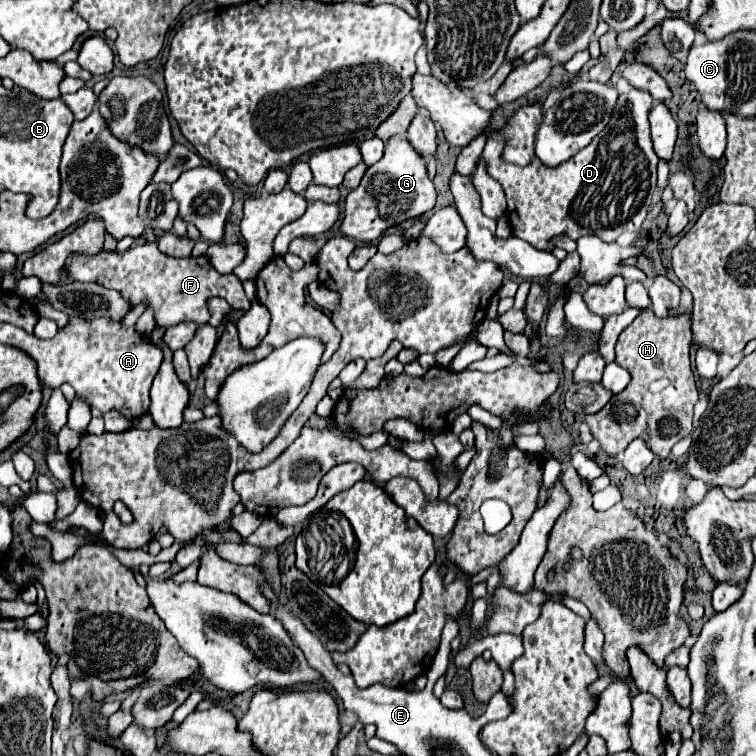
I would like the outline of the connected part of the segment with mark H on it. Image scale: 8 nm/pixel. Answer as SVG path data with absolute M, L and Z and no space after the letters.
M644 310L622 330L616 342L616 362L632 374L632 382L620 394L586 422L594 438L602 444L602 452L616 456L626 450L634 438L644 438L658 458L666 458L672 446L692 432L692 414L700 390L694 380L690 360L692 330L690 316L656 318L654 312Z

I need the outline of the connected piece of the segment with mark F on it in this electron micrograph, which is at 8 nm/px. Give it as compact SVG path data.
M154 244L134 246L124 254L102 250L96 256L72 256L66 270L76 282L98 282L106 288L116 288L134 306L140 300L146 300L148 306L156 310L156 324L166 328L180 322L206 324L210 320L208 300L214 296L224 298L234 310L246 312L250 308L250 300L244 294L242 282L238 282L232 274L218 274L208 256L170 258Z

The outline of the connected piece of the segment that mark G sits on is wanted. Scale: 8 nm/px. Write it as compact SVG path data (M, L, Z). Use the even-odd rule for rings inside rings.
M392 138L384 156L366 170L360 186L348 194L340 230L354 240L376 242L388 228L432 210L434 202L436 190L426 172L426 158L418 156L406 138Z

